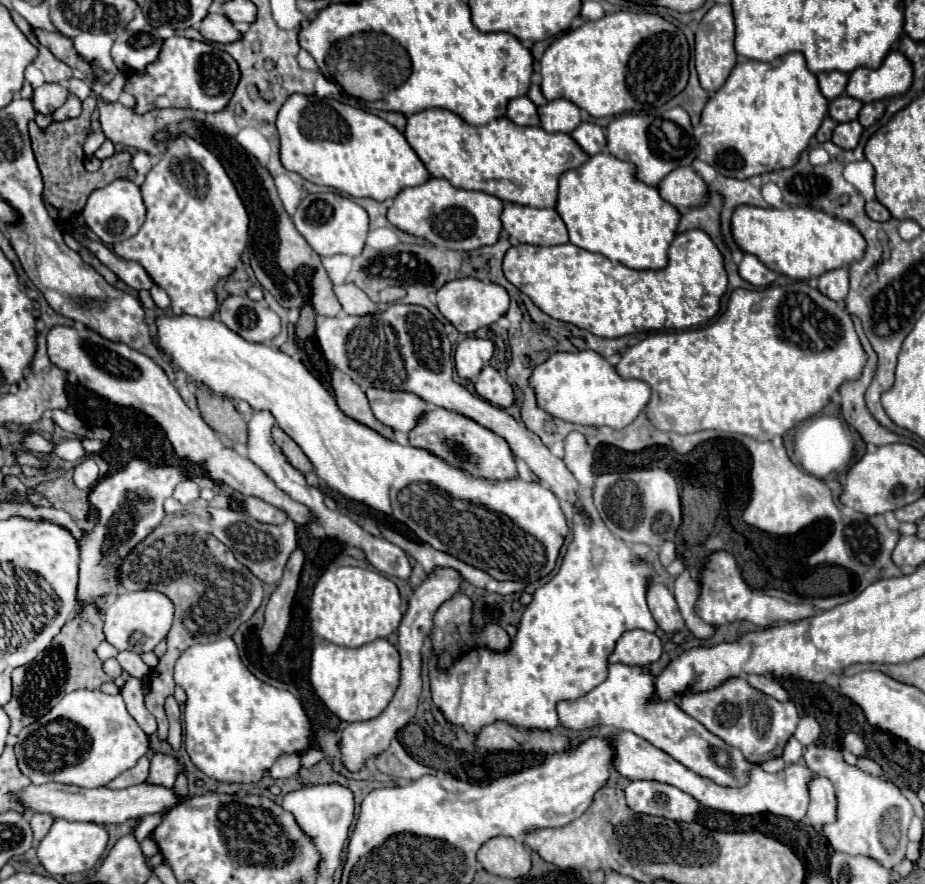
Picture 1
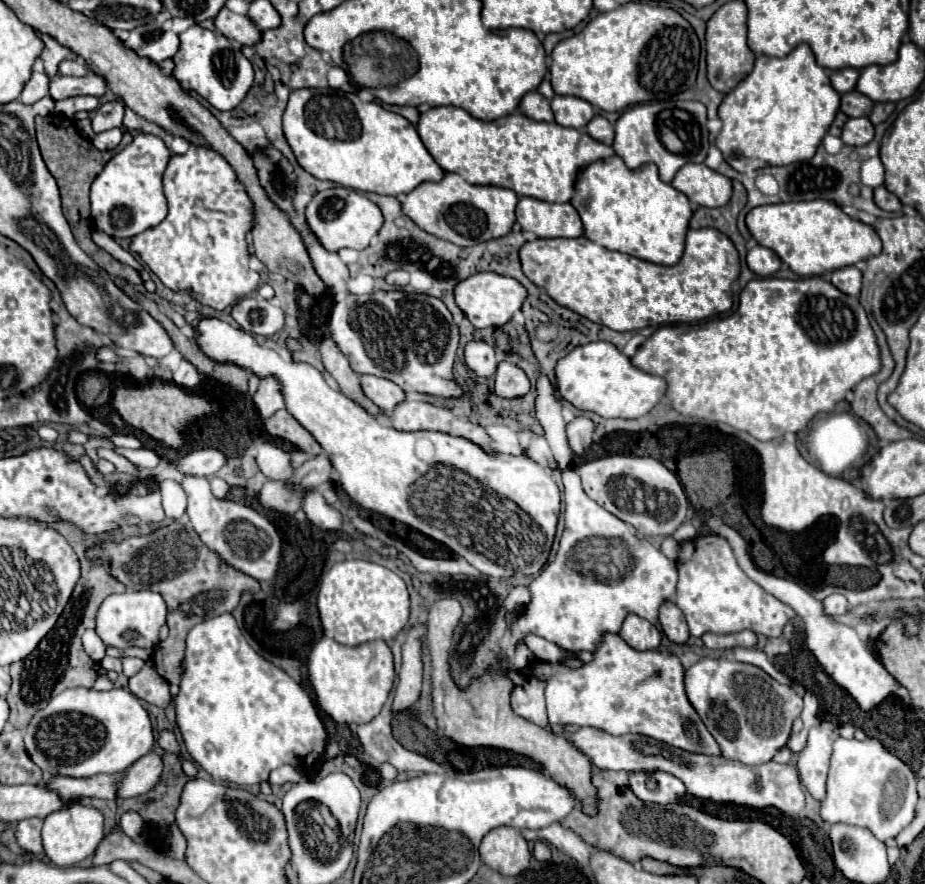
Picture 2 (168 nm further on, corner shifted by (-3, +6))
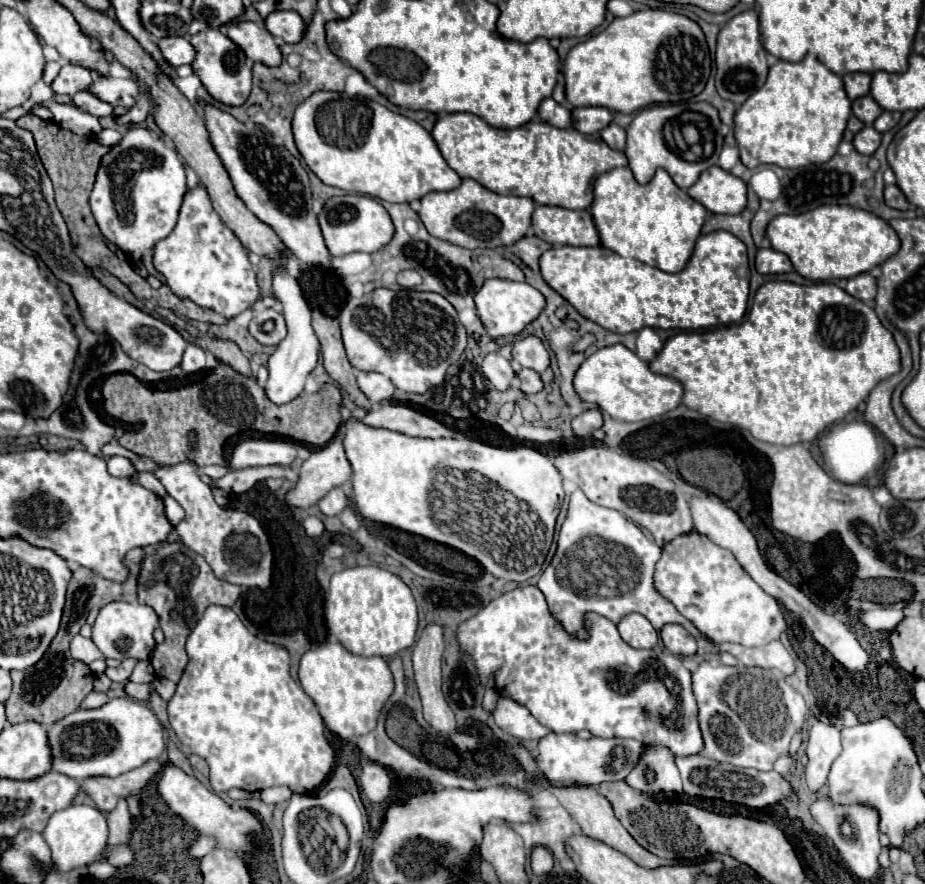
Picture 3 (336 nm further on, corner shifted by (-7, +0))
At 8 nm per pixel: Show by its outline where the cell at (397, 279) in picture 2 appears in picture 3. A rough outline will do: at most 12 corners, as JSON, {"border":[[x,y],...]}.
{"border":[[413,270],[397,274],[397,284],[403,288],[415,288],[421,276]]}

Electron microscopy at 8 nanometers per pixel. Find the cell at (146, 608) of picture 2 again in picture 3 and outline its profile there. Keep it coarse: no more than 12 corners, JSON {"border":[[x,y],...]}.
{"border":[[111,602],[93,624],[105,658],[147,660],[159,624],[145,604]]}

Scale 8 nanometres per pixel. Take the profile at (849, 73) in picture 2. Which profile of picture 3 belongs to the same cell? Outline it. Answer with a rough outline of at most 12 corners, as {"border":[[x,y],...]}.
{"border":[[845,74],[843,84],[851,100],[869,94],[871,74]]}

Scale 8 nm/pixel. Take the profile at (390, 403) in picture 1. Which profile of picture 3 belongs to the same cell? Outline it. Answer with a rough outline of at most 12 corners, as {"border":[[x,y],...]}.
{"border":[[359,372],[357,384],[371,404],[391,400],[395,386],[377,372]]}

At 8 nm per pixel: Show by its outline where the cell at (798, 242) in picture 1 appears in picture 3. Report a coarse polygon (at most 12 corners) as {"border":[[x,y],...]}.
{"border":[[823,204],[767,226],[815,282],[869,272],[901,246],[885,220]]}

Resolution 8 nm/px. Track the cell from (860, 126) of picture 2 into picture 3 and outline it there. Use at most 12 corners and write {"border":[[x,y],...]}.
{"border":[[873,126],[861,128],[853,146],[861,154],[873,154],[881,134]]}

